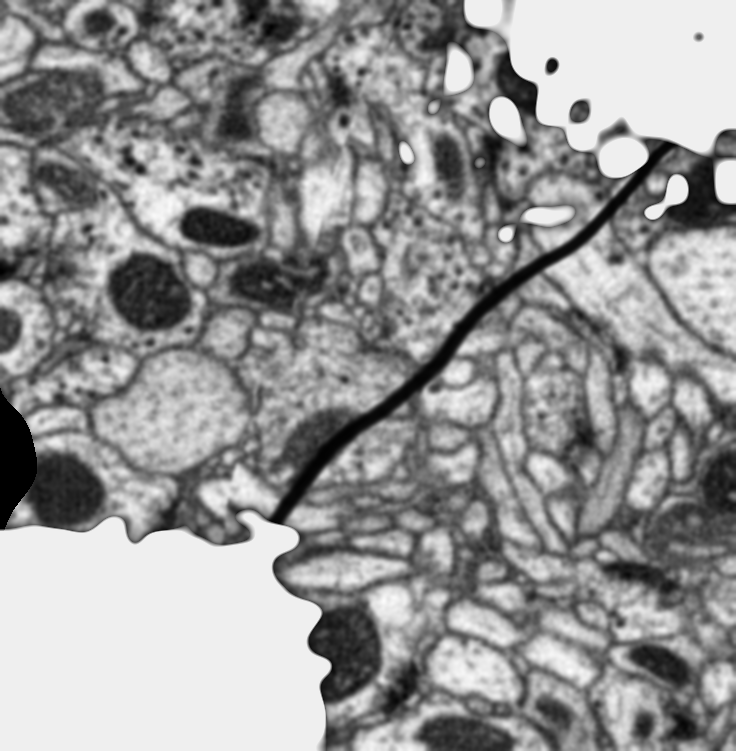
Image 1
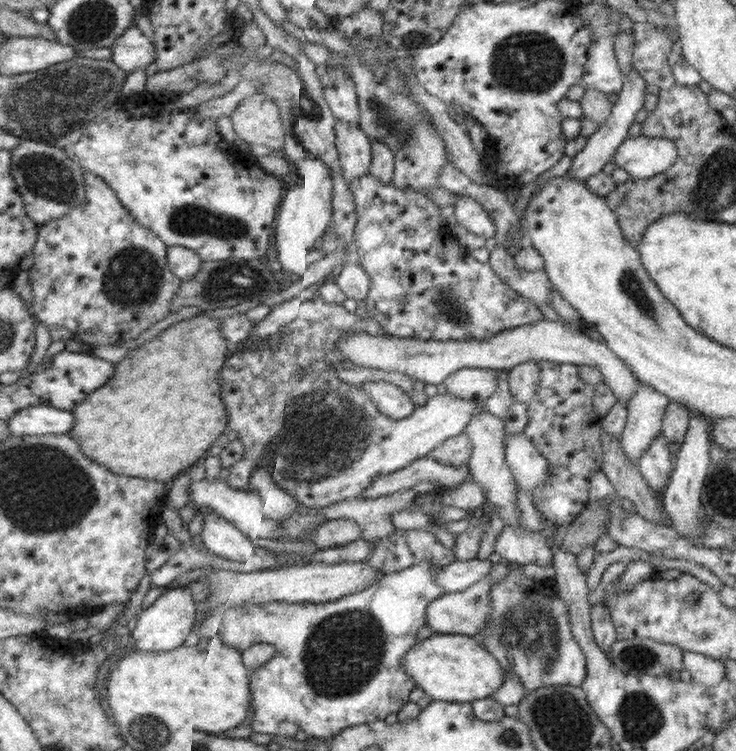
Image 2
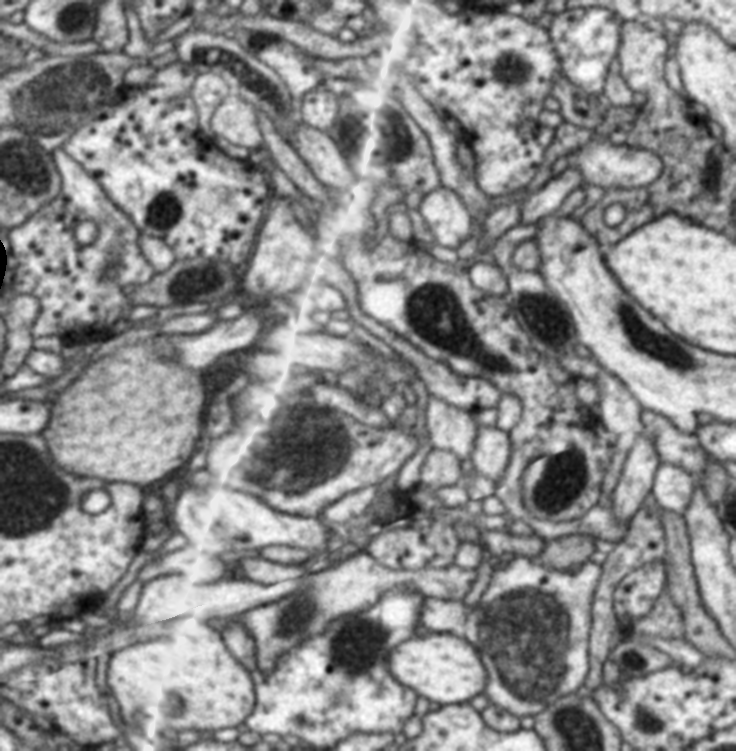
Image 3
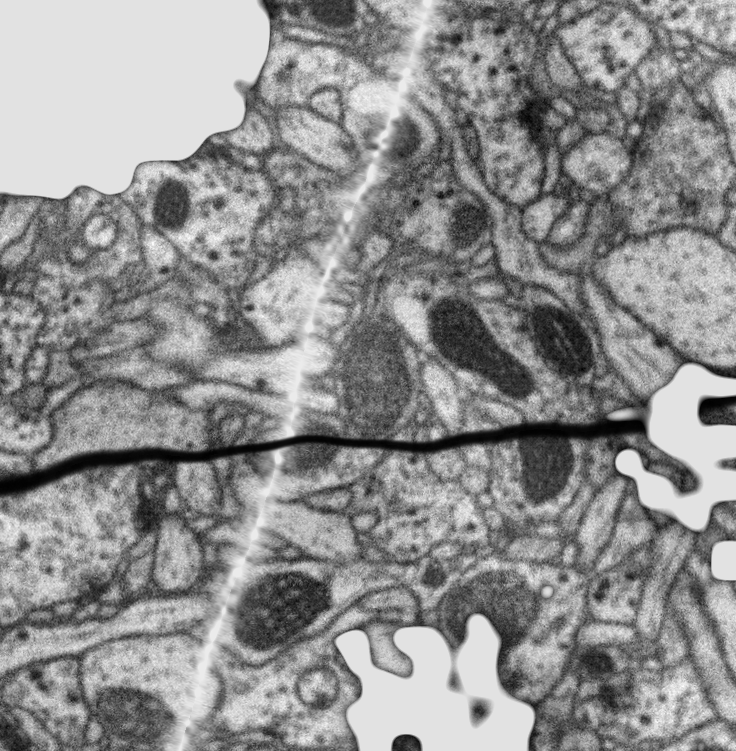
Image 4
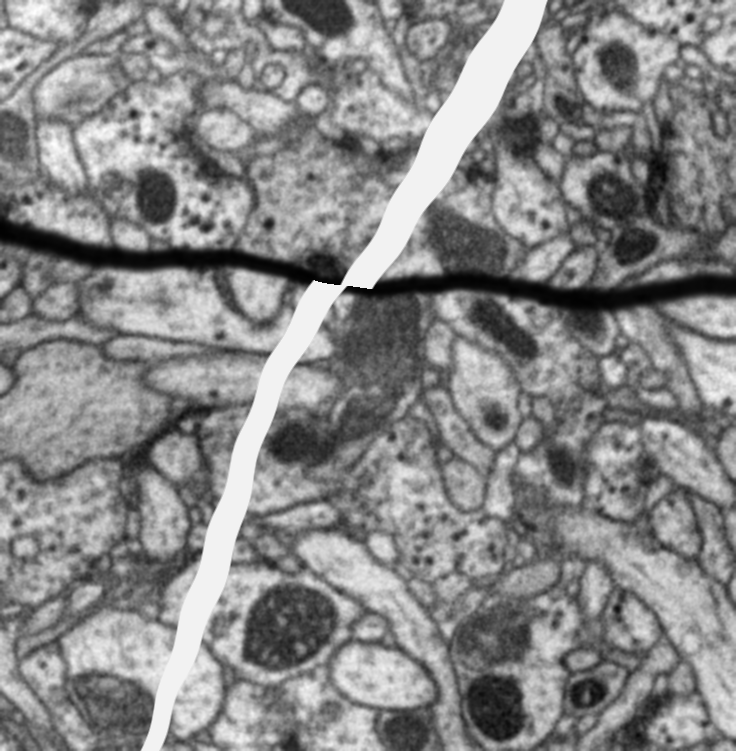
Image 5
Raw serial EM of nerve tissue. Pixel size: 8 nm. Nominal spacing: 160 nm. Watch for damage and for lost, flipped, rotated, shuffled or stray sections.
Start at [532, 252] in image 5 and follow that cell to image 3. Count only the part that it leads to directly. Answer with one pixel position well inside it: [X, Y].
[545, 201]

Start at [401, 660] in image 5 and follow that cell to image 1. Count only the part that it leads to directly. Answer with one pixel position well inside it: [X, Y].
[461, 665]

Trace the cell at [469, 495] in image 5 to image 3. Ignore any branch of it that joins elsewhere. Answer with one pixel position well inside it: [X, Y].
[441, 469]

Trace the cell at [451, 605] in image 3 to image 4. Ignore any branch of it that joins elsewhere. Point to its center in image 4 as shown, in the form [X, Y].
[399, 598]

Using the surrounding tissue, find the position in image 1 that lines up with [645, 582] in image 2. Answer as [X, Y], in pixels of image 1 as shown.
[642, 582]

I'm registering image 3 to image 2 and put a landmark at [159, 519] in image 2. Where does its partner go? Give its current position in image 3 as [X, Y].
[147, 517]

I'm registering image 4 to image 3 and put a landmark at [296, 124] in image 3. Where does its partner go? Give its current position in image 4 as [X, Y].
[309, 127]

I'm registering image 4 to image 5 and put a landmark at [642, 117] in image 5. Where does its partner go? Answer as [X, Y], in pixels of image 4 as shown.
[633, 100]

